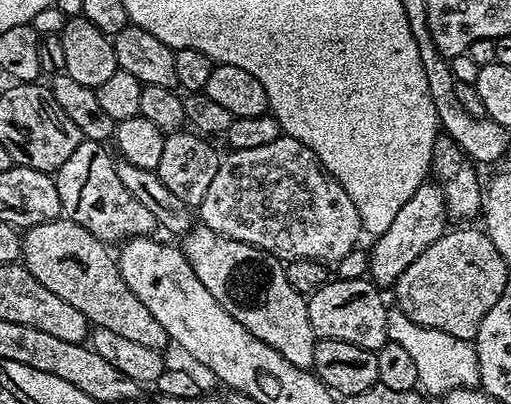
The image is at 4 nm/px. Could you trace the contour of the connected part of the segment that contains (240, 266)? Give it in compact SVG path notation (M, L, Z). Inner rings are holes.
M201 224L185 235L182 251L195 276L232 318L278 350L292 365L311 369L318 338L310 326L307 299L290 285L284 264L276 256L248 243L227 239Z

